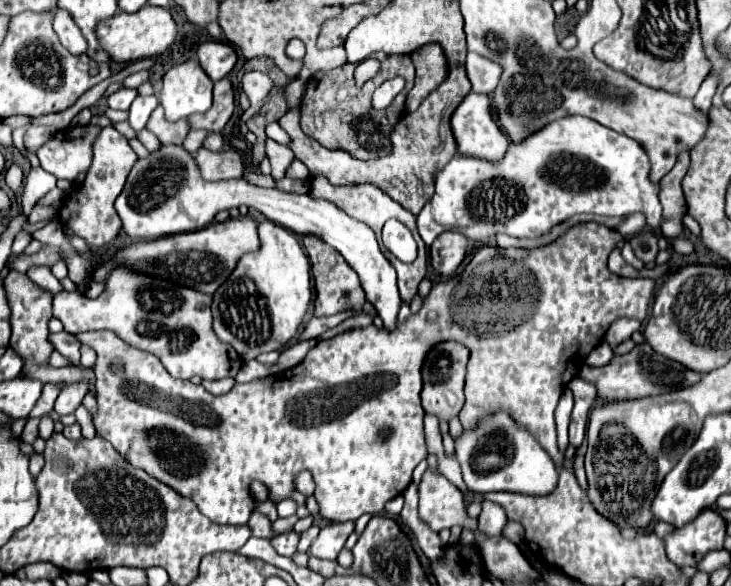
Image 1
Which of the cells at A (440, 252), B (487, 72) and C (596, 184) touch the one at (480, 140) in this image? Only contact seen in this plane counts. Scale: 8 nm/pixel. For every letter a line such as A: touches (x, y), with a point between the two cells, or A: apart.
A: apart
B: touches (481, 92)
C: touches (486, 159)

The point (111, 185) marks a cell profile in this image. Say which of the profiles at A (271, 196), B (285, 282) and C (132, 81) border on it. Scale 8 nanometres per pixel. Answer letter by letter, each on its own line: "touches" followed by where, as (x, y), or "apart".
A: touches (120, 192)
B: apart
C: apart

